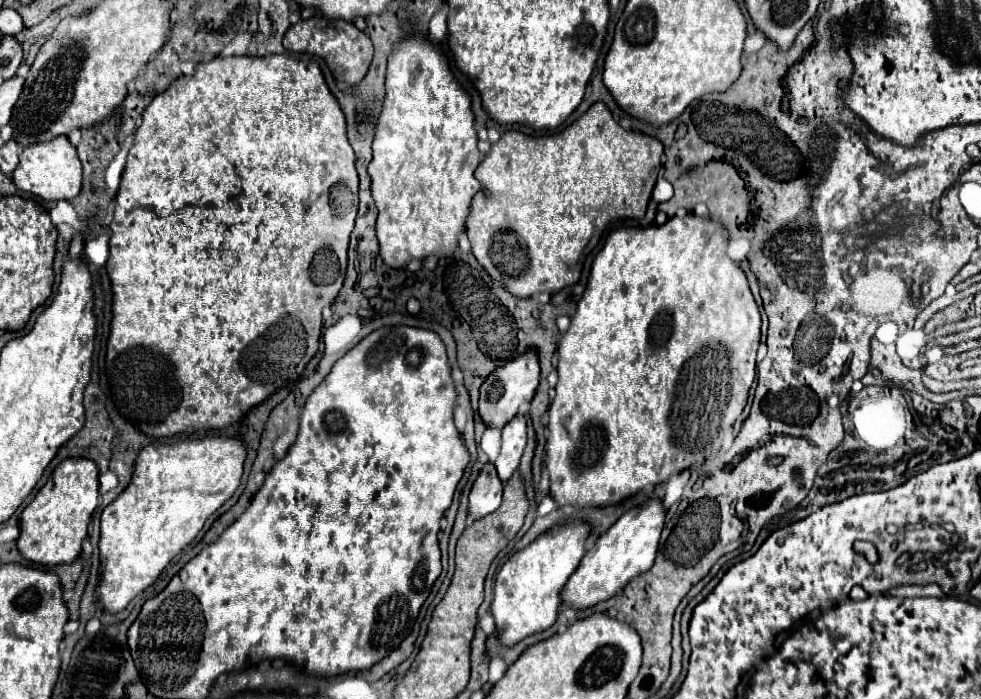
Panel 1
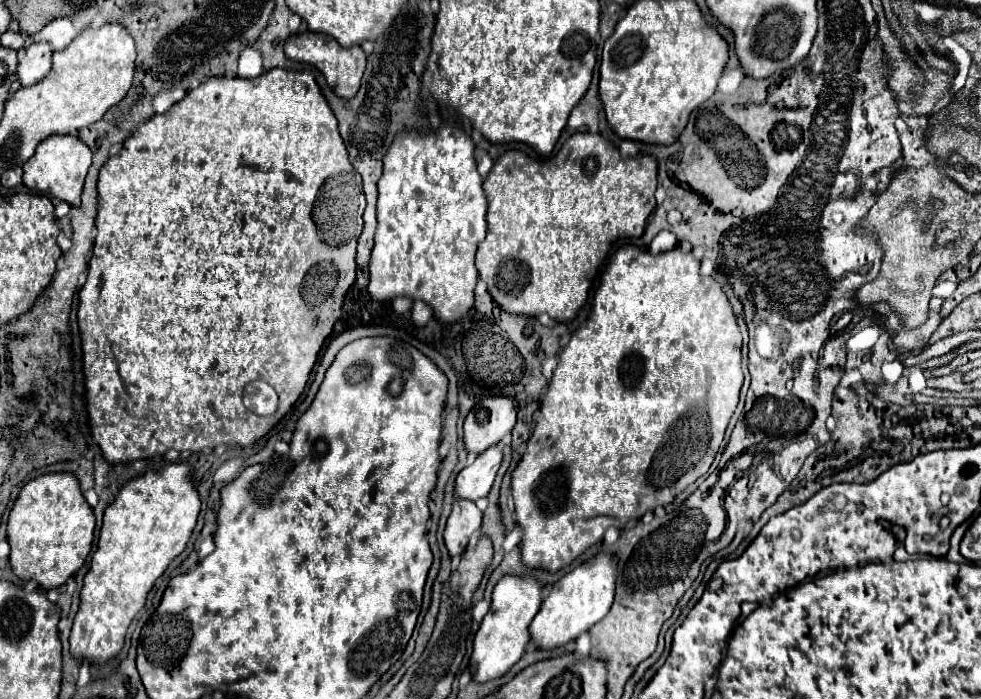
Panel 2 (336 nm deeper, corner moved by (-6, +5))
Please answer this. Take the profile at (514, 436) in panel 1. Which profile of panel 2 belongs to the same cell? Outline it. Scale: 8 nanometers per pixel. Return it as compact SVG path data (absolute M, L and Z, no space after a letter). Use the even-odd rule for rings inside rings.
M498 445L480 453L472 465L464 467L458 473L454 495L468 501L478 501L486 497L494 483L500 463L502 463L502 451Z

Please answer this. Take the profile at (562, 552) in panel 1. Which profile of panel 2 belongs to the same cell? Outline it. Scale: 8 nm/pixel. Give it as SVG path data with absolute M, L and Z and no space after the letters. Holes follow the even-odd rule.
M506 575L498 581L492 593L490 611L482 619L480 629L472 641L472 657L470 657L468 669L474 683L488 683L502 677L522 657L530 641L528 625L538 613L540 603L542 603L542 585L538 581L530 577L522 579L514 575Z

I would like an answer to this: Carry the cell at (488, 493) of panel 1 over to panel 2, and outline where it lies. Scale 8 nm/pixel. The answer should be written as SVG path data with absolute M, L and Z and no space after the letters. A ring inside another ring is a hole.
M456 499L452 505L452 513L446 521L444 529L444 545L448 549L450 559L464 553L470 535L480 529L482 523L482 511L466 499Z

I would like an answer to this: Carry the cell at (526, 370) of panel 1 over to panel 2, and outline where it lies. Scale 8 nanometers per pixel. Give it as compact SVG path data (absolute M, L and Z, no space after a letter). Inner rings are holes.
M486 397L478 401L464 421L464 445L468 453L482 453L500 443L516 423L518 403L512 397Z

